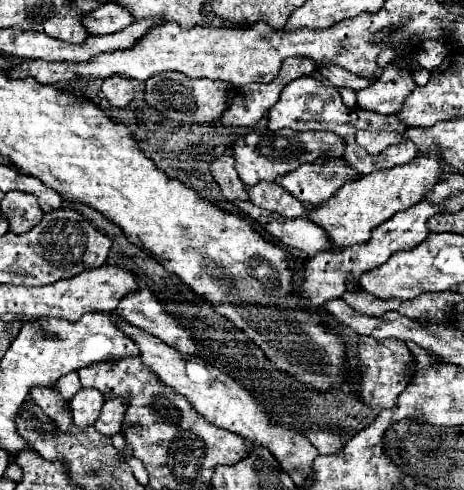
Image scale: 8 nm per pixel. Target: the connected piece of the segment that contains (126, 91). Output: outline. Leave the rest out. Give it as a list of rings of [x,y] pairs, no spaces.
[[[111,75],[103,81],[101,87],[105,99],[113,105],[113,107],[127,107],[133,99],[133,85],[127,77],[121,75]]]

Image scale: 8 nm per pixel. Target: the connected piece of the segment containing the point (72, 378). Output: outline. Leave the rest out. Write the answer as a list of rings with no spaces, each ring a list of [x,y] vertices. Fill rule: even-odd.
[[[67,373],[67,375],[63,375],[63,377],[57,381],[57,389],[59,389],[61,397],[63,397],[65,401],[69,401],[69,399],[75,397],[75,393],[81,389],[79,375],[77,375],[77,373]]]

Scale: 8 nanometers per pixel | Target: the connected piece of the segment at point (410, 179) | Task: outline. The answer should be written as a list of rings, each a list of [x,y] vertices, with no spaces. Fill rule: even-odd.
[[[419,153],[407,165],[395,165],[391,169],[375,171],[367,177],[347,181],[335,197],[325,201],[321,207],[311,209],[307,217],[323,227],[333,241],[335,247],[351,247],[359,243],[367,243],[371,239],[371,231],[391,219],[397,211],[409,209],[417,205],[429,191],[433,191],[435,183],[441,181],[443,159],[437,153]]]

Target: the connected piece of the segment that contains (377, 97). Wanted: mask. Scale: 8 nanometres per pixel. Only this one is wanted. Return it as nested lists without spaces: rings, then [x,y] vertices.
[[[387,63],[383,67],[383,75],[379,83],[357,91],[359,107],[383,115],[399,113],[403,101],[415,87],[417,85],[413,81],[413,71],[397,69],[393,63]]]

